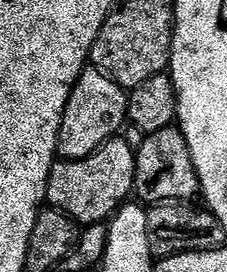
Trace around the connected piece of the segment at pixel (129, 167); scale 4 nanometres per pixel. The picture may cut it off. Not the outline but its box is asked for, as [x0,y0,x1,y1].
[47,139,136,226]

